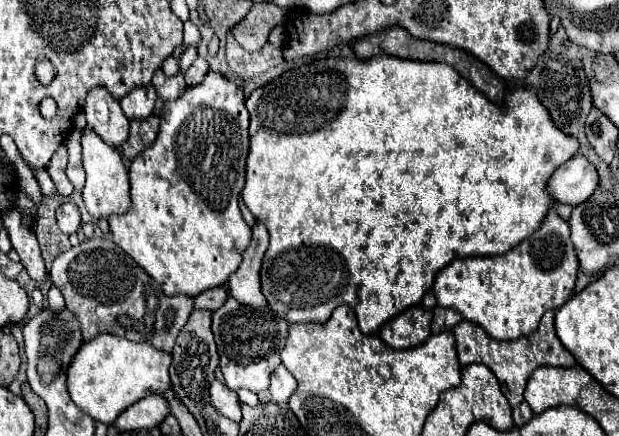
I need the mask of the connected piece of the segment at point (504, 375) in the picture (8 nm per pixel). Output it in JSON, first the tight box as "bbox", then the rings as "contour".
{"bbox":[453,310,575,408],"contour":[[[547,310],[541,318],[539,328],[529,334],[529,336],[521,336],[517,340],[511,342],[501,342],[495,340],[491,336],[485,334],[485,330],[473,322],[459,322],[453,330],[455,334],[455,342],[457,342],[457,356],[461,366],[479,362],[479,364],[487,364],[487,368],[493,370],[493,374],[497,376],[499,384],[501,384],[501,392],[505,394],[505,398],[509,400],[511,408],[519,406],[523,402],[523,392],[525,392],[525,384],[529,380],[529,376],[533,374],[535,368],[539,366],[561,366],[561,368],[571,368],[575,364],[575,358],[571,356],[571,352],[567,352],[567,348],[561,344],[561,340],[555,334],[553,328],[553,318],[555,318],[555,310]]]}

